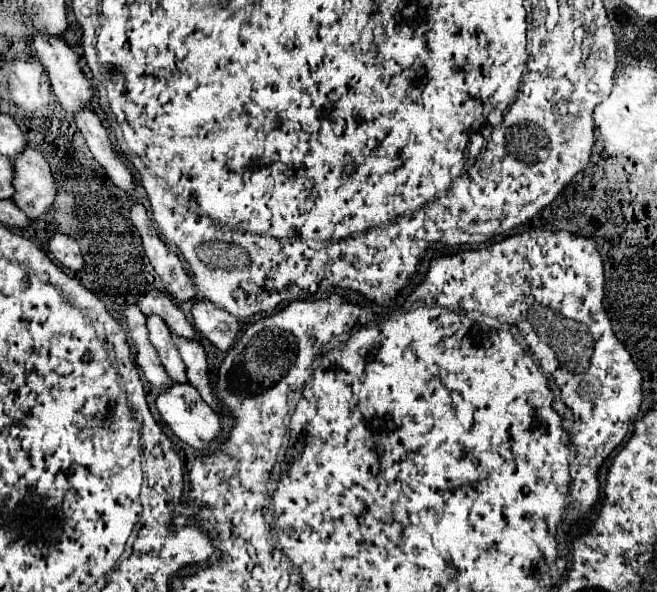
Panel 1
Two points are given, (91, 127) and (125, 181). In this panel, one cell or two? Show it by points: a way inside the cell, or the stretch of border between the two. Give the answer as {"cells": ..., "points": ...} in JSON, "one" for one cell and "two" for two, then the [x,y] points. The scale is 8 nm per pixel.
{"cells":"one","points":[[106,153]]}

